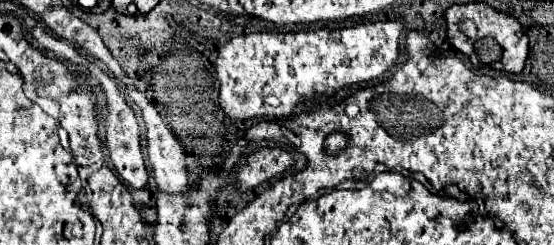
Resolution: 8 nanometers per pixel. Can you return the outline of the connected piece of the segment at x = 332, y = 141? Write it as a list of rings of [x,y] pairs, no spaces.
[[[335,131],[329,136],[327,136],[325,140],[325,149],[329,154],[339,153],[342,148],[342,132]]]

